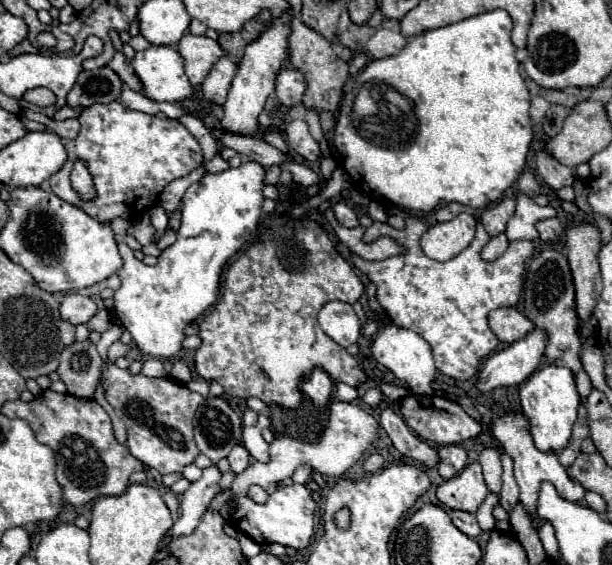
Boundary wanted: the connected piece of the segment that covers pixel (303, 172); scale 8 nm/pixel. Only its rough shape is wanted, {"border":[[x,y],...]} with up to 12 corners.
{"border":[[297,162],[279,165],[289,171],[295,182],[307,187],[320,182],[309,167]]}

